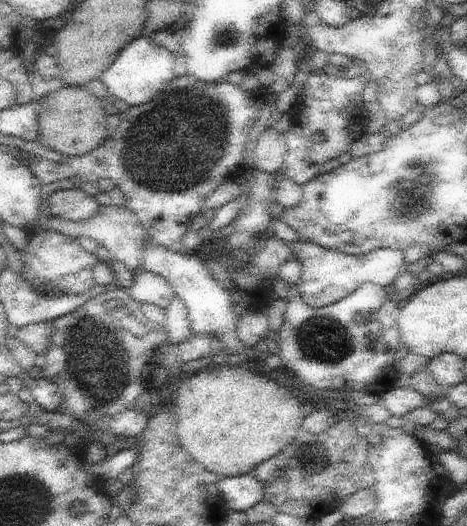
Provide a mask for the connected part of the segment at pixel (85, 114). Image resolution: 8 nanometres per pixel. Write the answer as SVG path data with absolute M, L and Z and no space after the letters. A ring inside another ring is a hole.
M64 85L59 91L40 93L39 140L40 145L57 150L66 157L82 157L99 148L108 134L107 111L104 99L85 87Z

